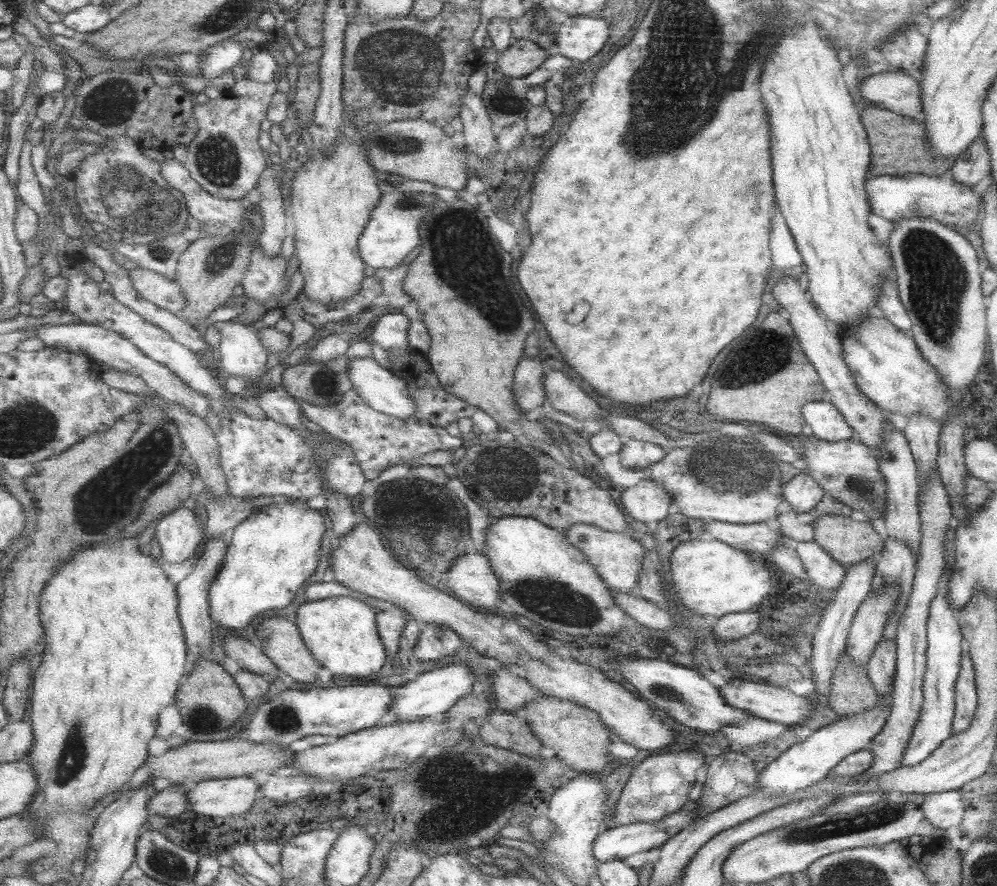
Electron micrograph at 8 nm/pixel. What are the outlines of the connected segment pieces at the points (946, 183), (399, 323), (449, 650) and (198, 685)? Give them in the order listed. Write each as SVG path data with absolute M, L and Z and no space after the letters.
M903 174L903 176L875 176L865 180L863 186L867 194L867 204L871 206L871 214L877 218L885 218L889 222L899 222L907 218L931 218L943 226L967 228L977 220L981 208L981 192L973 192L967 186L961 186L951 180L941 180L941 176L925 176L925 174Z
M401 312L385 314L385 316L377 322L371 338L373 338L373 342L379 344L385 352L391 352L391 350L395 350L395 352L411 350L409 334L407 334L407 332L409 332L409 326L411 326L409 316L405 316L405 314L401 314Z
M421 624L419 644L413 648L413 654L419 660L441 660L453 656L465 640L451 628L443 624Z
M201 658L195 662L195 670L189 668L189 678L187 682L179 688L177 696L177 706L183 714L185 724L195 732L219 732L229 728L233 722L245 716L247 712L247 696L243 690L239 690L239 684L233 680L233 676L223 668L221 662L213 662L207 658Z

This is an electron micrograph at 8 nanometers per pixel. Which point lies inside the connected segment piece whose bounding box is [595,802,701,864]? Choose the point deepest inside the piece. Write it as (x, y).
(619, 843)

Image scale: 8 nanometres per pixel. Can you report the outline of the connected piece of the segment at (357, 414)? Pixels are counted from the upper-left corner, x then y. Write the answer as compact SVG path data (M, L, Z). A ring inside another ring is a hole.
M347 388L345 398L337 406L315 406L309 402L301 402L303 414L309 422L319 426L325 434L333 436L335 440L347 442L355 450L355 456L359 460L359 468L363 468L363 474L367 474L369 480L381 478L381 474L393 466L411 466L419 458L437 452L437 450L455 450L463 448L463 438L451 436L443 428L435 428L429 422L419 422L417 416L411 416L407 420L399 420L389 414L381 414L365 404L365 400L351 388Z

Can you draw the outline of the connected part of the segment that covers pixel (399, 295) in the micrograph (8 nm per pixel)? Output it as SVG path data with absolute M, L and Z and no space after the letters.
M405 264L405 266L399 266L399 268L393 268L393 270L375 270L375 278L381 282L383 286L383 296L381 300L389 300L389 304L393 308L403 308L407 304L413 302L413 298L405 292L403 288L403 282L407 278L407 270L409 270L411 264Z

